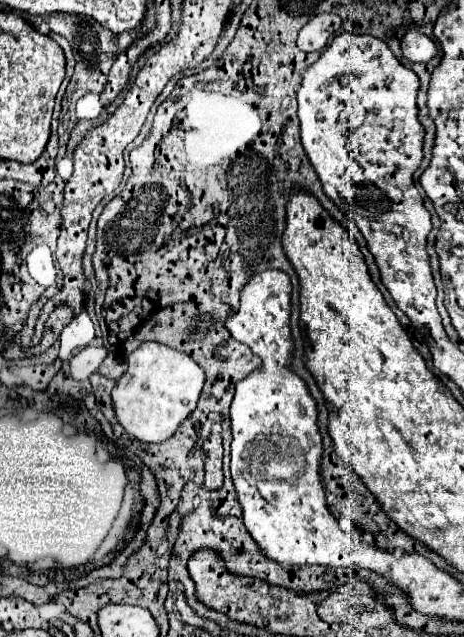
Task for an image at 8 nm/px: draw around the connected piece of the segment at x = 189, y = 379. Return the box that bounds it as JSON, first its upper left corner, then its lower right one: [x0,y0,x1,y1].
[113,341,205,443]

